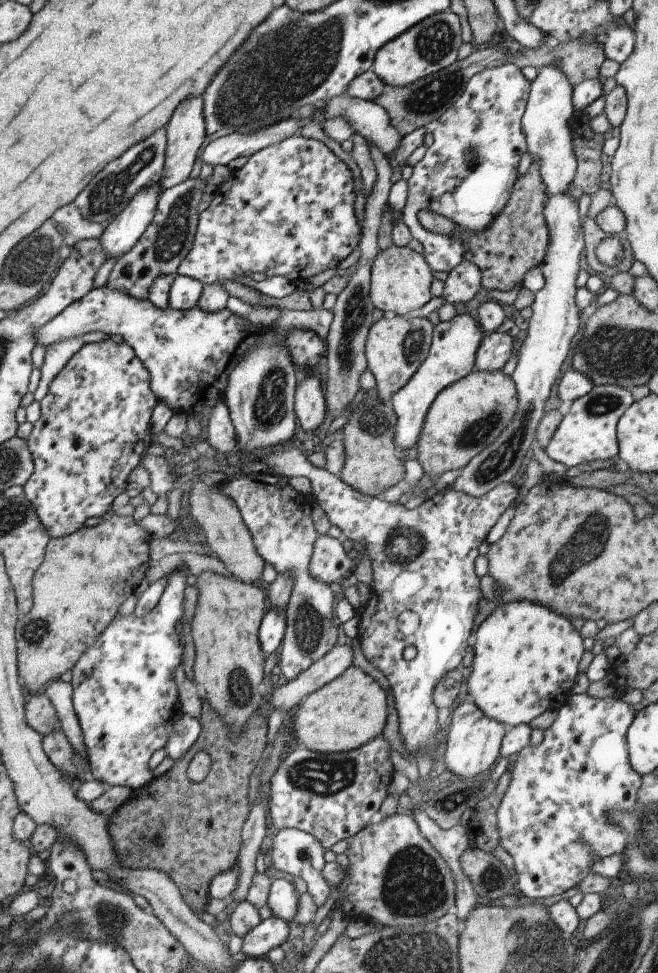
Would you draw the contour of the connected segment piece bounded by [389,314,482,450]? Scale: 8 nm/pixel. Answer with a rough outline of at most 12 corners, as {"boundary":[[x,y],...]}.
{"boundary":[[434,326],[427,357],[389,401],[395,448],[417,448],[437,394],[474,370],[480,327]]}

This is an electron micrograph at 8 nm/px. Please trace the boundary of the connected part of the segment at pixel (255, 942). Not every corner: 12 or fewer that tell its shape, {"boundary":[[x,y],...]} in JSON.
{"boundary":[[261,920],[241,938],[240,957],[265,956],[286,942],[289,926]]}

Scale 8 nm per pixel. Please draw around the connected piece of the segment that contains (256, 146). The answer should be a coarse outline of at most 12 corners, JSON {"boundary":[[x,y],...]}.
{"boundary":[[299,116],[249,134],[229,134],[201,152],[201,166],[227,166],[301,129]]}

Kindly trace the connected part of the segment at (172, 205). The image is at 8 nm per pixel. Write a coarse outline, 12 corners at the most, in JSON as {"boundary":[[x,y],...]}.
{"boundary":[[203,180],[161,190],[105,288],[147,300],[194,240]]}

